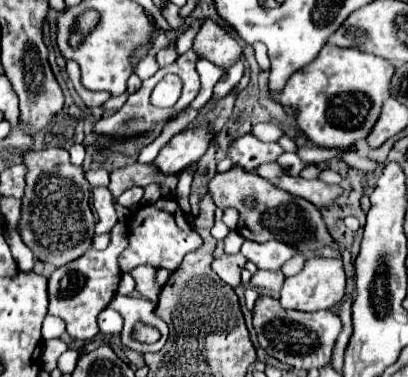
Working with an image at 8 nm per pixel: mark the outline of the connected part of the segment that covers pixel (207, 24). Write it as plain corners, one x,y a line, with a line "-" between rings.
213,20
203,22
199,34
195,36
193,50
195,54
199,54
199,58
205,58
225,70
221,80
227,80
227,68
233,66
241,58
241,52
243,52
243,48
229,34
229,30
215,24

